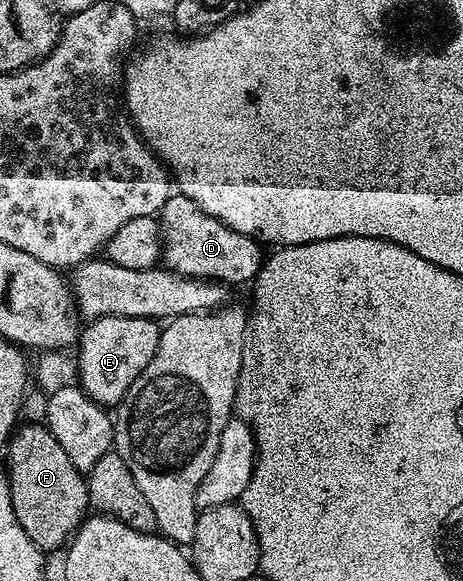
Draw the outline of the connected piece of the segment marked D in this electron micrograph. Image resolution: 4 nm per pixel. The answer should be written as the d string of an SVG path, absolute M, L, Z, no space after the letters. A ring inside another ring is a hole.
M179 191L166 199L158 220L162 230L163 268L182 277L193 277L196 281L219 281L225 287L247 286L255 282L266 253L252 237L226 227L226 223L212 215L206 215L198 203Z

